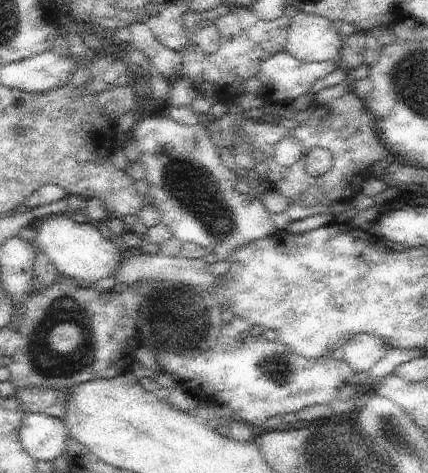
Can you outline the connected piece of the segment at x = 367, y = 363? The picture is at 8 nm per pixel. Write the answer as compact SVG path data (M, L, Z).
M359 333L344 344L344 359L364 377L389 352L387 344L373 333Z

